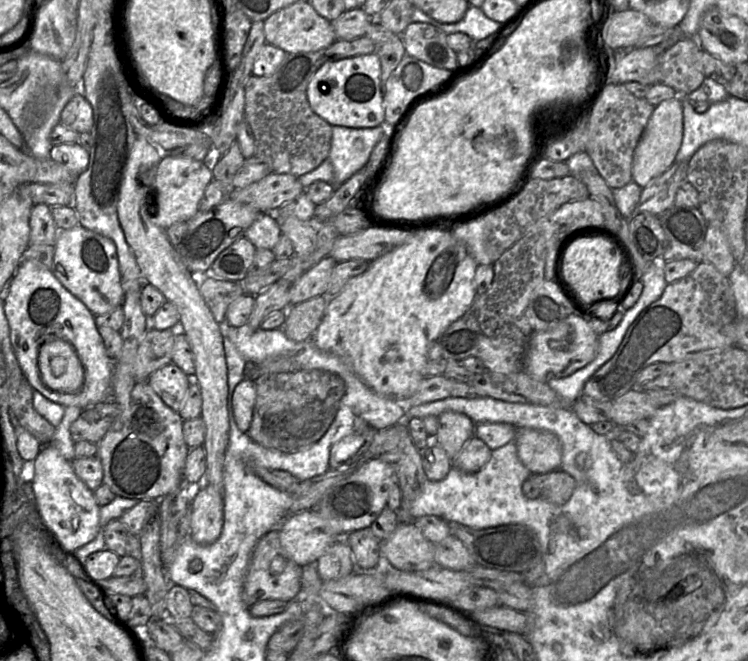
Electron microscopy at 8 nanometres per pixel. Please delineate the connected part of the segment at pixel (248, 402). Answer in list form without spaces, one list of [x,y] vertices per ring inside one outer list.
[[[245,377],[235,388],[232,396],[232,407],[237,427],[248,433],[253,418],[256,399],[256,381]]]

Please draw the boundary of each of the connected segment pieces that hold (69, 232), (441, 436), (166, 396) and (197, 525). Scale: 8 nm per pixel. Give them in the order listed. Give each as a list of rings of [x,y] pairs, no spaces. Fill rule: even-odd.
[[[80,224],[58,231],[54,243],[52,272],[94,316],[106,314],[122,305],[124,294],[115,243]]]
[[[452,411],[444,412],[437,418],[438,418],[438,422],[439,422],[439,428],[438,428],[437,435],[435,437],[435,443],[437,443],[441,448],[444,449],[447,456],[452,461],[452,467],[453,467],[453,460],[455,459],[455,457],[459,454],[459,452],[467,444],[467,442],[474,436],[474,430],[475,430],[476,425],[465,414],[452,412]]]
[[[170,363],[153,372],[147,381],[166,405],[176,412],[180,411],[190,387],[191,376]]]
[[[205,485],[192,496],[190,509],[189,537],[201,545],[215,542],[223,527],[223,494],[215,488]]]

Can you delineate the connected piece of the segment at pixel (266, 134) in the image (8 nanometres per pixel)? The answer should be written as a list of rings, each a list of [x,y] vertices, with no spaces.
[[[362,36],[352,41],[336,40],[327,48],[306,53],[286,53],[285,58],[269,76],[251,75],[245,84],[244,117],[248,121],[255,141],[254,156],[265,158],[272,173],[287,173],[300,177],[316,168],[329,155],[332,125],[318,116],[307,99],[307,85],[314,73],[328,61],[375,53],[377,45],[368,37]]]

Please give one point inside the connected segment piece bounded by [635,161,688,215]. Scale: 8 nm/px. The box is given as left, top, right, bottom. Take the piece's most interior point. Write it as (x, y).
(659, 195)

